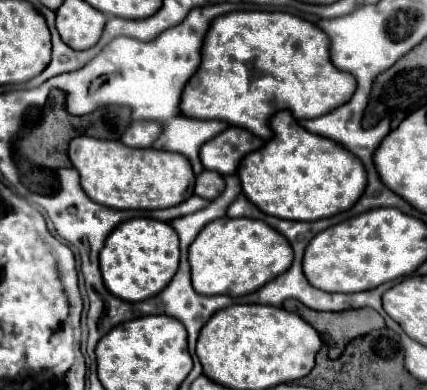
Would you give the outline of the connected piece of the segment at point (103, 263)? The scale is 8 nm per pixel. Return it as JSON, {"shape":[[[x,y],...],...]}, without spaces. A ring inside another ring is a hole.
{"shape":[[[133,218],[116,227],[100,250],[100,272],[106,288],[126,300],[142,302],[156,296],[178,270],[178,234],[170,224],[151,218]]]}

